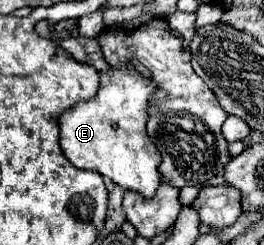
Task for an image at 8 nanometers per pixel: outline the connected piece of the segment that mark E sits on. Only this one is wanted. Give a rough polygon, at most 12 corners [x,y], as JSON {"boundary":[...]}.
{"boundary":[[102,72],[60,116],[70,164],[152,198],[162,160],[146,132],[152,80]]}

